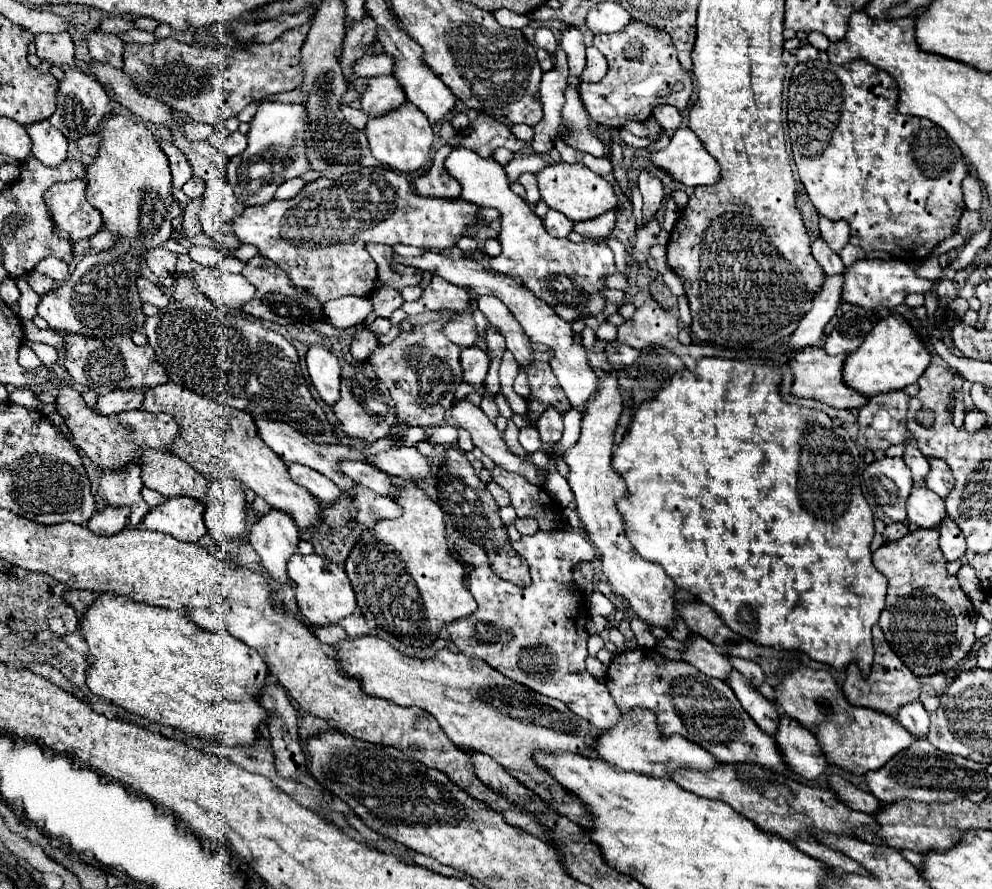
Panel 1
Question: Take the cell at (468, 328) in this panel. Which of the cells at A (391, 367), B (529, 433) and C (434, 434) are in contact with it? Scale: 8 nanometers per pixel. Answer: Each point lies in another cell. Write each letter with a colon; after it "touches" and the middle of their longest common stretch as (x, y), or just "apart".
A: touches (450, 339)
B: apart
C: apart

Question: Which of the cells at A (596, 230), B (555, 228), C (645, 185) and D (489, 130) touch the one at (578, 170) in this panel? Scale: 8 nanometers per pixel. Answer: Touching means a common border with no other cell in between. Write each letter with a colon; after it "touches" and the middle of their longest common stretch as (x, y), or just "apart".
A: touches (595, 217)
B: touches (563, 214)
C: apart
D: apart

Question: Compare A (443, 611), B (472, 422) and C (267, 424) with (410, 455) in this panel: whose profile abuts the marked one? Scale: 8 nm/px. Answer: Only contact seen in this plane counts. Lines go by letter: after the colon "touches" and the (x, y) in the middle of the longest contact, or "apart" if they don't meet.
A: touches (408, 481)
B: apart
C: touches (379, 451)

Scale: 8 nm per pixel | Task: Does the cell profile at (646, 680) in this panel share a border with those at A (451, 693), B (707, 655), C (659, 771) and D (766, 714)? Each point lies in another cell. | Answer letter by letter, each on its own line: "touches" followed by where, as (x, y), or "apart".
A: apart
B: touches (701, 671)
C: touches (674, 734)
D: touches (746, 711)

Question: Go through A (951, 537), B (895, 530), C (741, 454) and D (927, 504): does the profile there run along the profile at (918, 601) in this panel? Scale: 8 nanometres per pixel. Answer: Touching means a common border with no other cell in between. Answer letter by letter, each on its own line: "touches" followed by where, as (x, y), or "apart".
A: touches (940, 546)
B: touches (898, 538)
C: touches (887, 584)
D: touches (927, 528)

